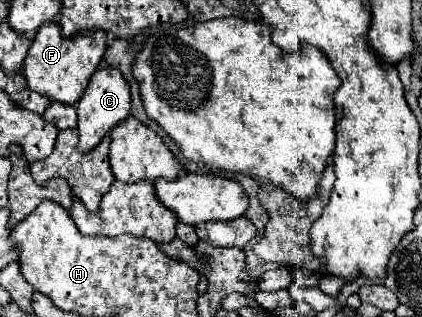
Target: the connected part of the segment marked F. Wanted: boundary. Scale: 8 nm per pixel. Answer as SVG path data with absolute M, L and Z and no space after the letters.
M44 23L34 35L32 45L28 49L28 57L24 61L24 77L36 93L44 93L50 101L74 105L86 89L90 75L100 65L104 51L106 33L102 29L80 31L74 37L64 37L60 33L58 23Z

